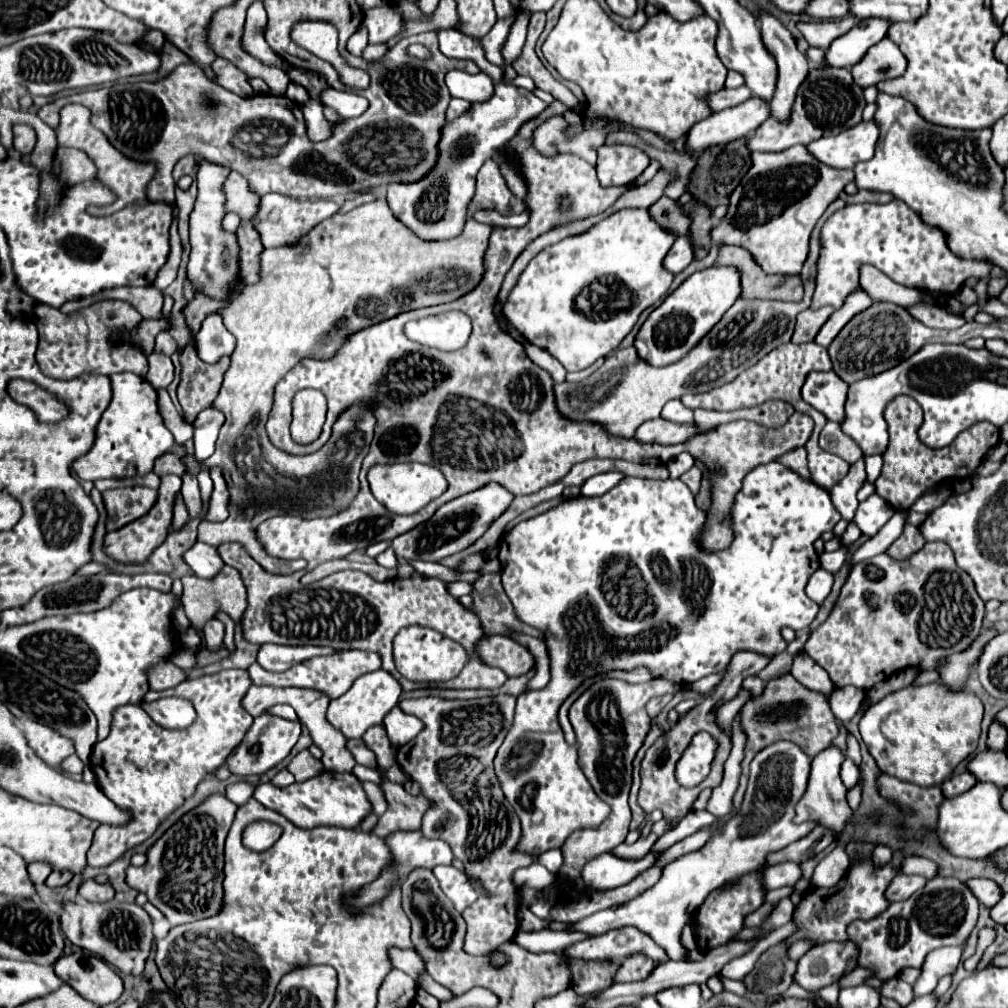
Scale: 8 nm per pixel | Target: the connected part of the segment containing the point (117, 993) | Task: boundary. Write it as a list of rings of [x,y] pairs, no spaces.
[[[68,954],[56,960],[54,970],[66,984],[98,1006],[116,1002],[124,992],[122,978],[100,956],[80,958]]]

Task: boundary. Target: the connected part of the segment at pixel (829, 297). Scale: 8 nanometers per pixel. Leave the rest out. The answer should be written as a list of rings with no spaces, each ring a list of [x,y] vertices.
[[[900,200],[888,204],[848,204],[838,210],[822,228],[822,250],[816,278],[812,308],[840,308],[844,298],[858,288],[858,268],[870,262],[890,280],[910,286],[940,290],[946,294],[958,292],[968,278],[986,278],[992,264],[960,260],[946,246],[946,236],[920,220],[920,216]]]

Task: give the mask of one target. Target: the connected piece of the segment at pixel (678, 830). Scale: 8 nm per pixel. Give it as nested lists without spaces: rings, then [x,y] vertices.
[[[692,810],[692,812],[688,812],[688,814],[676,824],[674,830],[670,830],[668,834],[664,834],[664,836],[654,844],[652,850],[666,850],[666,848],[670,848],[672,844],[684,840],[686,836],[698,832],[700,828],[710,826],[712,822],[714,822],[714,814],[710,814],[710,812],[706,812],[706,810],[704,810],[704,812],[694,812],[694,810]]]

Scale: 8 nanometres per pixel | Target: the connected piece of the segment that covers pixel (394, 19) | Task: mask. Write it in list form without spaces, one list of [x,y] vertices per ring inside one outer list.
[[[388,4],[364,10],[364,26],[370,32],[370,42],[386,42],[392,34],[400,32],[400,14],[392,12]]]

